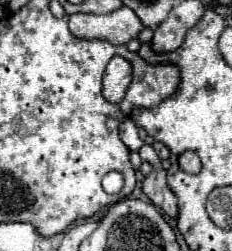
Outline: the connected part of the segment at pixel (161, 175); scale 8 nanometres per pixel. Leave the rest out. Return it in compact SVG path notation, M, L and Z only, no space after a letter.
M144 144L140 150L140 156L142 160L150 162L152 164L152 172L146 176L144 180L144 194L154 202L156 208L160 208L164 214L168 214L170 218L178 218L178 204L176 204L176 196L172 194L172 190L168 188L168 182L166 182L166 170L162 168L162 162L158 158L158 154L154 152L152 146Z

